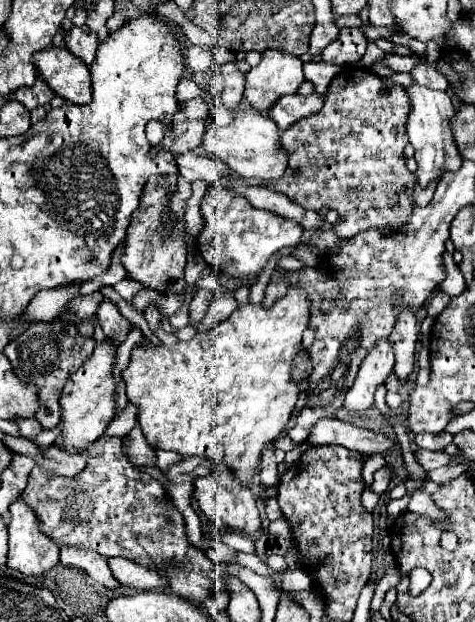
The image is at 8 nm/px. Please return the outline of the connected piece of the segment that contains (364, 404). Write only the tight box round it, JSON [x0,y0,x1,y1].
[344,341,394,415]

